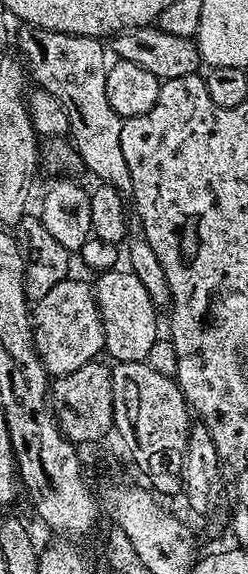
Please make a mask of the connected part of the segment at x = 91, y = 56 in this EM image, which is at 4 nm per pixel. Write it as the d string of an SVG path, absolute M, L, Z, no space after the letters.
M28 24L22 25L20 28L22 30L17 34L17 46L21 49L19 54L23 59L28 77L32 81L34 78L37 81L34 83L40 89L51 92L51 96L55 96L55 100L59 100L59 104L63 104L63 108L69 117L68 137L77 152L80 165L82 167L86 166L97 177L96 181L98 183L114 186L123 196L132 195L131 172L127 172L127 160L123 160L123 144L121 143L121 124L123 120L115 112L115 108L111 108L111 100L107 100L107 72L109 66L107 61L105 62L105 50L101 47L104 46L102 39L44 30L38 26Z

